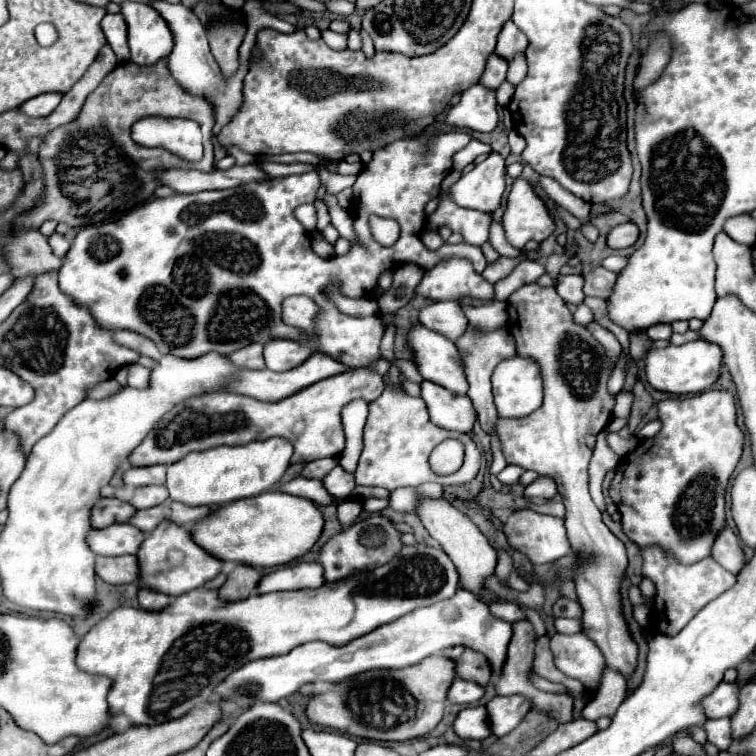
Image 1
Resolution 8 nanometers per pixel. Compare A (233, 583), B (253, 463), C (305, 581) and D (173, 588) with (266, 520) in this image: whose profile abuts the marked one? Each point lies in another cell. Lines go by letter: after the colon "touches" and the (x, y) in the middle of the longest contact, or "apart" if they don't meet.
A: touches (248, 565)
B: touches (244, 497)
C: touches (281, 564)
D: touches (202, 548)

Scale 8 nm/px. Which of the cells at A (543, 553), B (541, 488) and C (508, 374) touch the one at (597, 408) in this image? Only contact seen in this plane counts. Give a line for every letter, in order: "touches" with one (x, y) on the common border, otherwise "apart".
A: touches (566, 535)
B: touches (552, 479)
C: touches (542, 385)

